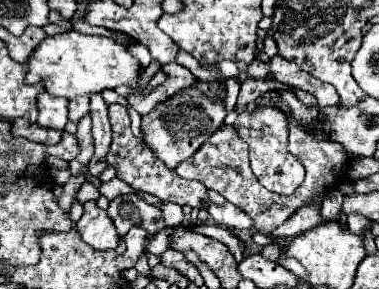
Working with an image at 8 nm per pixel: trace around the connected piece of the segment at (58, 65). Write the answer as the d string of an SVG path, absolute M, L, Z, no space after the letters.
M65 31L45 37L41 45L33 49L25 67L27 67L25 81L29 85L43 83L49 95L61 95L67 99L75 95L99 93L107 87L111 89L119 85L137 87L135 79L141 69L139 61L133 55L129 55L121 43L101 35L81 35L77 31Z

